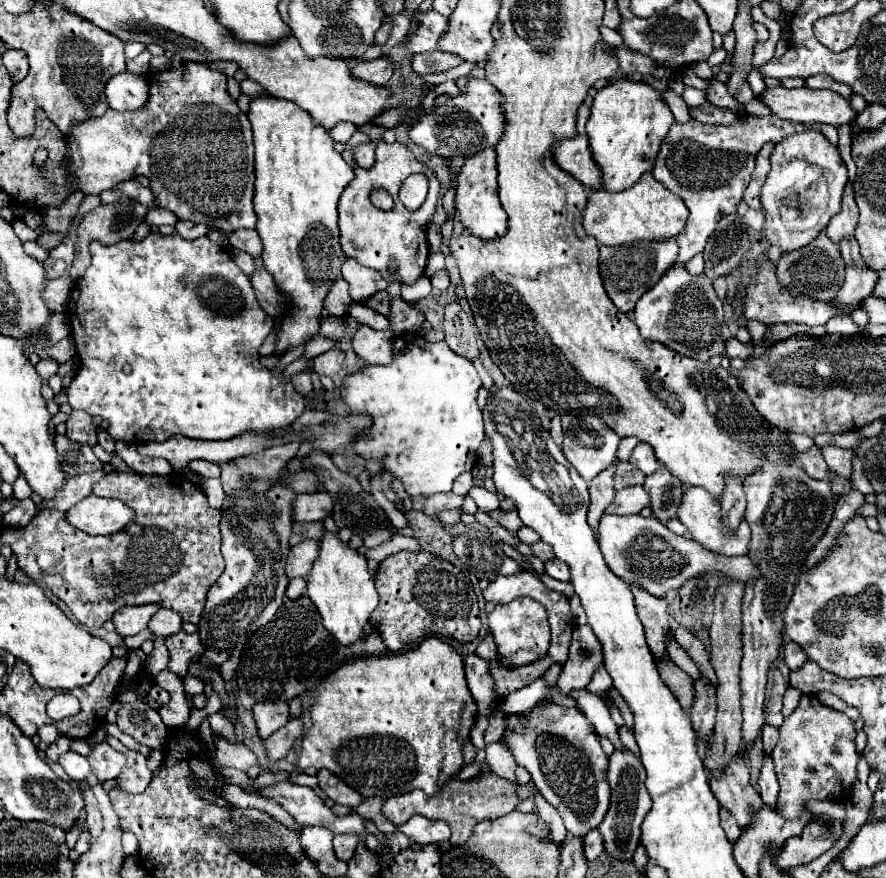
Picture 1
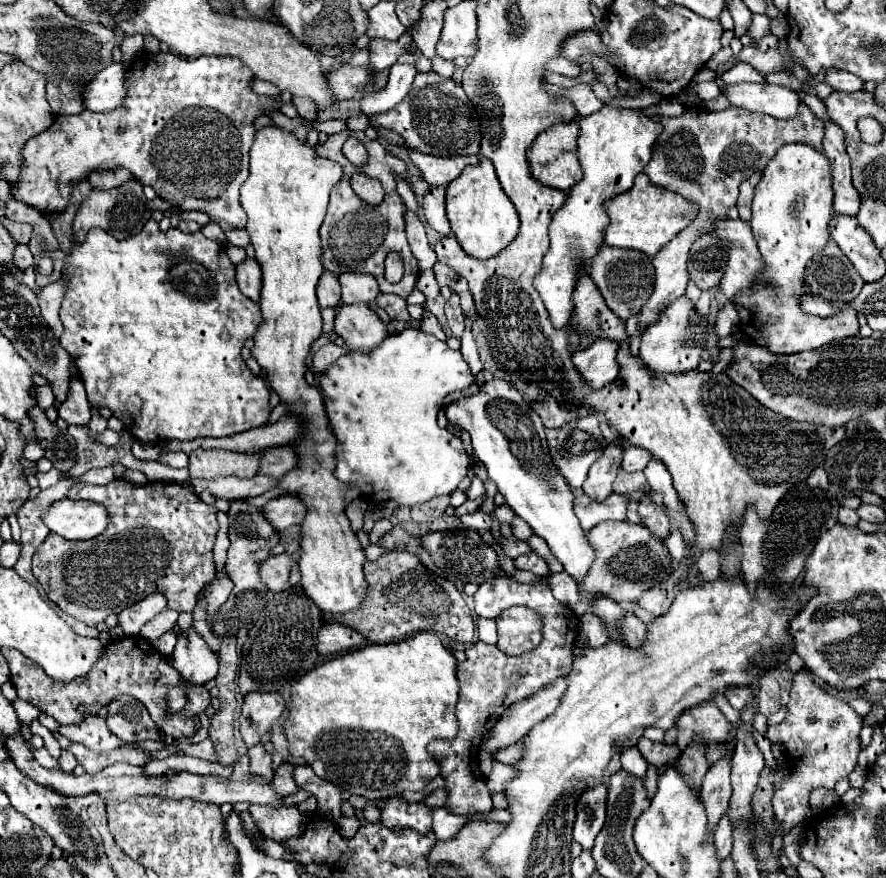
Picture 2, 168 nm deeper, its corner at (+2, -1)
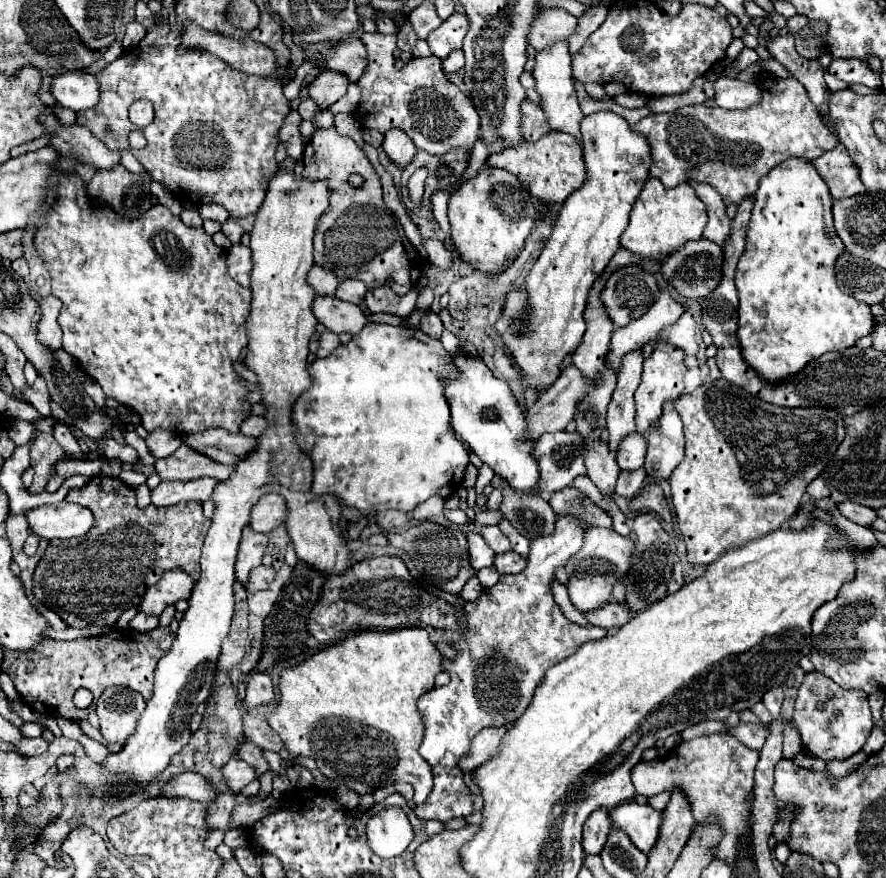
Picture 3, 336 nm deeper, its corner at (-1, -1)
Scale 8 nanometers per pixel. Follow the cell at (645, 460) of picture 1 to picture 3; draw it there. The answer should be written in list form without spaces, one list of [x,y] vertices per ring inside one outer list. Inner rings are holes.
[[[636,432],[620,442],[616,460],[620,470],[638,470],[644,464],[644,456],[646,456],[646,440]]]

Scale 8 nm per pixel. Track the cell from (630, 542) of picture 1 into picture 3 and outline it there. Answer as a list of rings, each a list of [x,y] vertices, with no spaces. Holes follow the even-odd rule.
[[[598,526],[586,530],[582,550],[574,554],[566,564],[566,572],[570,576],[568,594],[572,604],[582,614],[598,610],[610,602],[612,588],[618,582],[626,580],[626,570],[630,570],[630,554],[634,554],[634,536],[622,536],[612,528],[598,528]]]

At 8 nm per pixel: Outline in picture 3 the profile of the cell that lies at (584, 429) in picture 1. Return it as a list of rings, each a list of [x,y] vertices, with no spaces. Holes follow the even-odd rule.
[[[558,432],[558,434],[542,434],[538,444],[534,446],[534,456],[540,460],[540,486],[538,494],[542,498],[550,498],[554,492],[564,490],[574,484],[578,476],[586,476],[586,440],[578,432]]]

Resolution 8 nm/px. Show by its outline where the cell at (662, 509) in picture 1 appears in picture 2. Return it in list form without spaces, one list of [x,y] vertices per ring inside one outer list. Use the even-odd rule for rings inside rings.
[[[647,496],[645,500],[639,502],[637,514],[641,518],[641,524],[645,528],[649,528],[655,538],[659,538],[661,542],[667,540],[667,536],[671,532],[671,524],[669,524],[669,518],[667,518],[667,514],[665,514],[665,510],[663,510],[661,504],[657,504],[655,500],[651,500]]]

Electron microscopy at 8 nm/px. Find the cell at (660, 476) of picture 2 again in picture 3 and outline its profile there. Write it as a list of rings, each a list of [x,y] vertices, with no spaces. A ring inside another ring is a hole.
[[[666,402],[664,414],[660,416],[660,428],[648,430],[646,434],[648,452],[644,470],[652,480],[668,480],[674,468],[684,458],[684,434],[678,412],[672,402]]]

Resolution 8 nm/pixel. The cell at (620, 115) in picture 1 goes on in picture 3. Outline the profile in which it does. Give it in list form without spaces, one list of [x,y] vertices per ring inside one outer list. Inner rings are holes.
[[[614,112],[584,116],[580,132],[588,176],[582,188],[574,190],[562,204],[554,230],[526,276],[530,304],[528,334],[526,328],[520,336],[512,336],[512,330],[502,334],[528,386],[536,390],[544,390],[544,386],[552,384],[560,374],[562,358],[578,348],[586,330],[582,314],[588,292],[620,248],[620,234],[628,226],[628,214],[648,178],[652,162],[648,138],[632,132],[630,124]]]

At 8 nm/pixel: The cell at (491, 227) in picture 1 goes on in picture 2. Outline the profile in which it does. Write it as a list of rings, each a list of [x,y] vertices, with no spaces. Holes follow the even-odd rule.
[[[481,158],[477,166],[467,166],[461,176],[447,186],[447,220],[461,248],[479,260],[499,254],[517,236],[519,214],[487,158]]]

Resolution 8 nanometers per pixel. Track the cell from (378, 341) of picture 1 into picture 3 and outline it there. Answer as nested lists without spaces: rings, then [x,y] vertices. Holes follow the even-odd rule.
[[[316,296],[312,304],[312,312],[320,324],[324,324],[330,332],[336,332],[336,334],[346,332],[354,336],[368,324],[368,318],[356,304],[342,302],[334,296],[332,298]]]

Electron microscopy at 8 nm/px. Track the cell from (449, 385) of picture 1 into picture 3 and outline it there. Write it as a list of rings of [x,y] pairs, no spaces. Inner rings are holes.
[[[370,324],[366,326],[360,334],[356,334],[348,344],[340,346],[330,358],[318,358],[308,366],[310,376],[314,380],[312,388],[304,392],[298,402],[294,404],[294,422],[298,426],[298,436],[296,442],[302,446],[302,450],[312,458],[314,462],[314,484],[312,492],[314,494],[334,494],[342,500],[344,506],[358,508],[362,514],[378,514],[386,510],[402,510],[402,512],[412,512],[420,502],[428,500],[430,496],[450,496],[464,478],[464,470],[470,464],[468,452],[460,440],[456,440],[450,434],[450,408],[444,398],[444,388],[460,378],[460,370],[454,364],[454,356],[442,348],[442,342],[436,338],[426,336],[418,328],[402,328],[402,326],[390,326],[390,324]]]

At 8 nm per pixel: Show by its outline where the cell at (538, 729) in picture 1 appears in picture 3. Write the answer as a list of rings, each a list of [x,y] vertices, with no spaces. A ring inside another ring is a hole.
[[[598,808],[584,824],[584,852],[586,854],[600,854],[610,832],[610,814],[608,808]]]

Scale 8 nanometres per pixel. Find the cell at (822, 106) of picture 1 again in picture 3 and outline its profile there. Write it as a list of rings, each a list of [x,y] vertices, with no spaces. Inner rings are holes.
[[[718,78],[714,82],[714,90],[714,100],[724,110],[744,110],[756,106],[762,100],[762,90],[758,84],[736,78]]]

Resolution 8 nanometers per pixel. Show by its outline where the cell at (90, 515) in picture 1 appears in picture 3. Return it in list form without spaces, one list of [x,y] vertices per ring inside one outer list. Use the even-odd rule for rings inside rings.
[[[60,502],[60,504],[44,504],[26,512],[30,530],[46,540],[54,538],[76,538],[90,532],[94,526],[94,514],[78,504]]]

